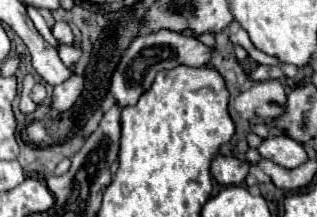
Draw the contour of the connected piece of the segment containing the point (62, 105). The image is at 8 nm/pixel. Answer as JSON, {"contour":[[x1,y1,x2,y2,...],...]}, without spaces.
{"contour":[[71,74,69,80,65,80,63,84,55,86,53,98,51,98,53,100,53,108,59,110,59,112,69,110,75,104,75,100,79,98,83,86,85,86,85,78,79,76,79,74]]}

